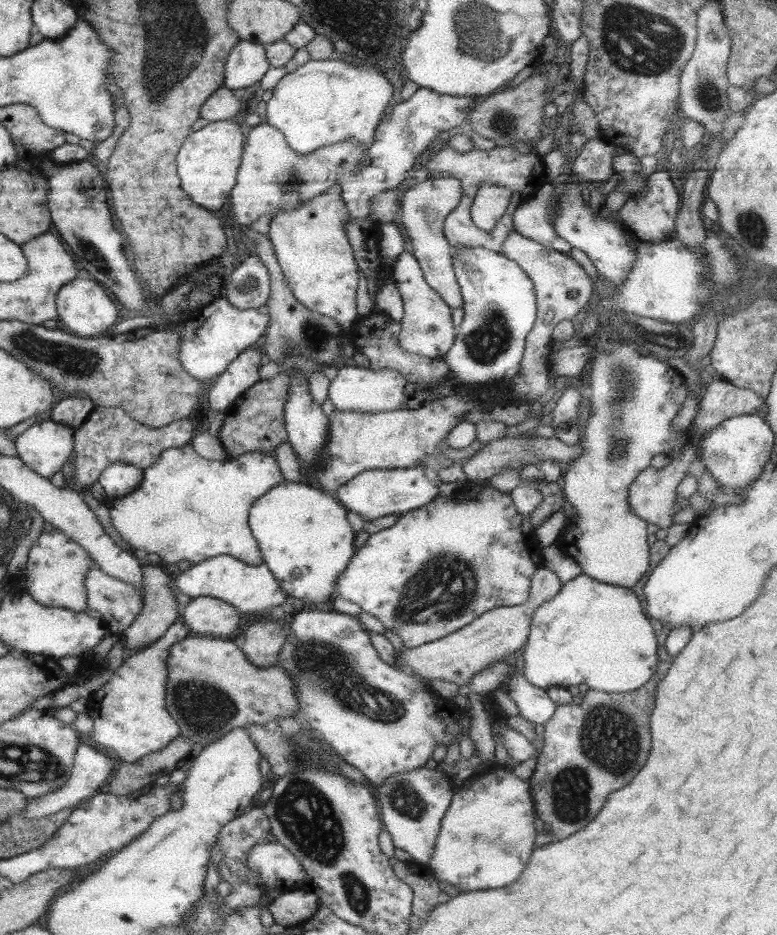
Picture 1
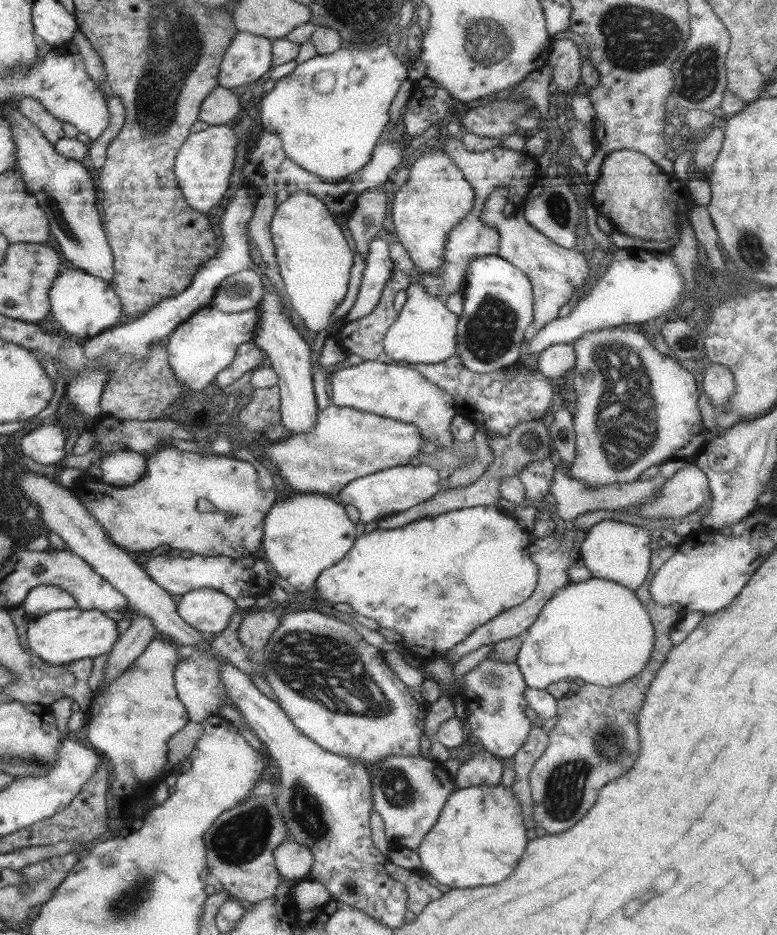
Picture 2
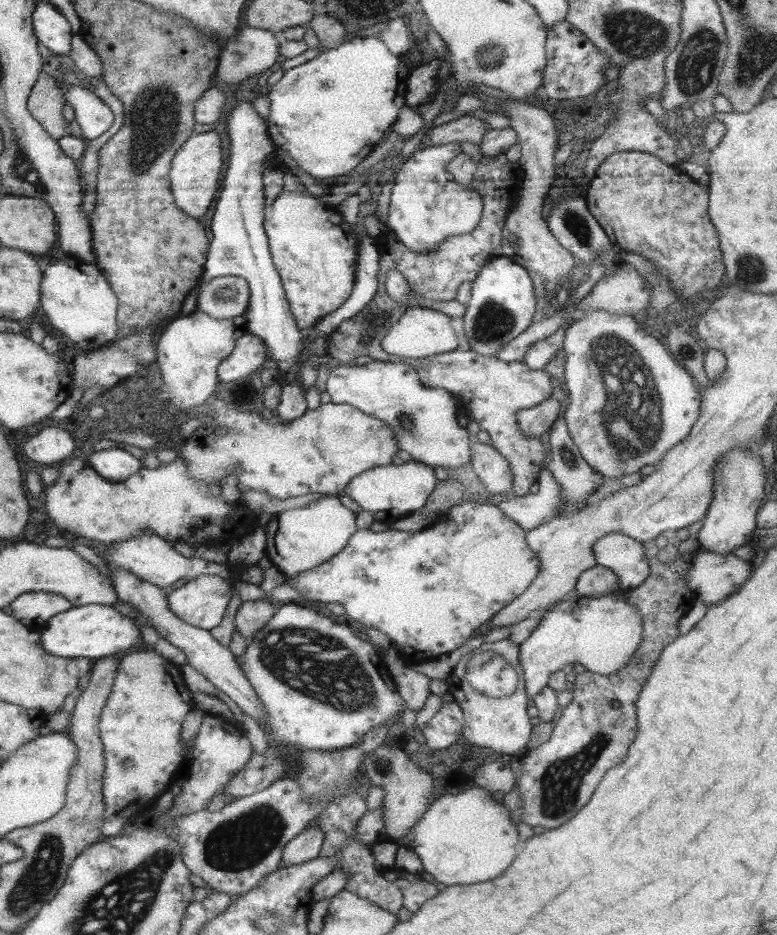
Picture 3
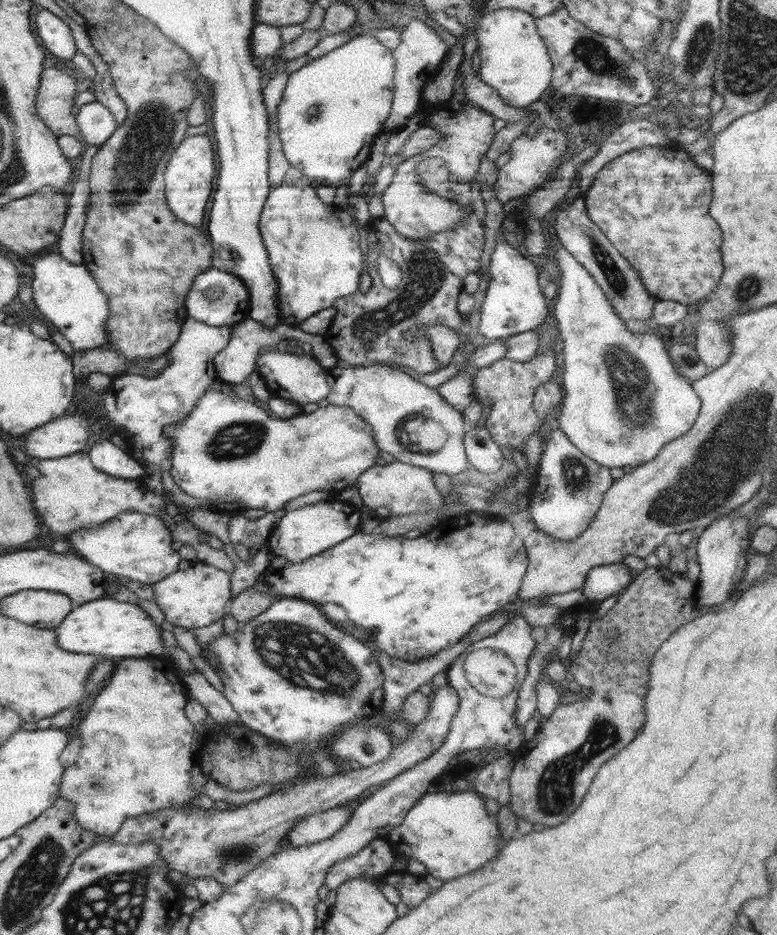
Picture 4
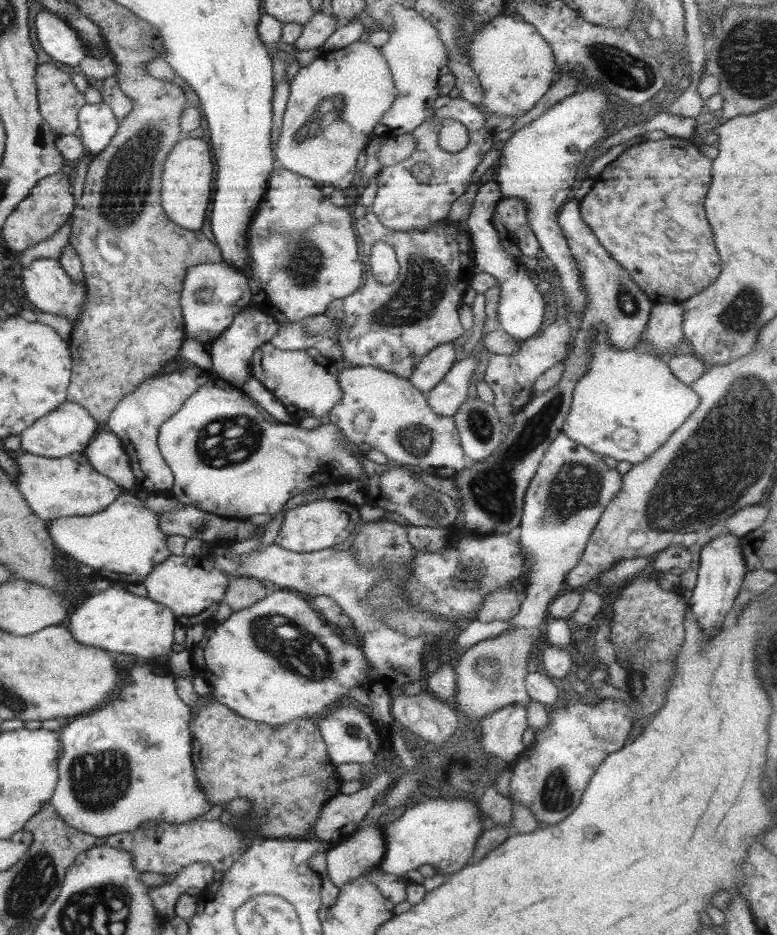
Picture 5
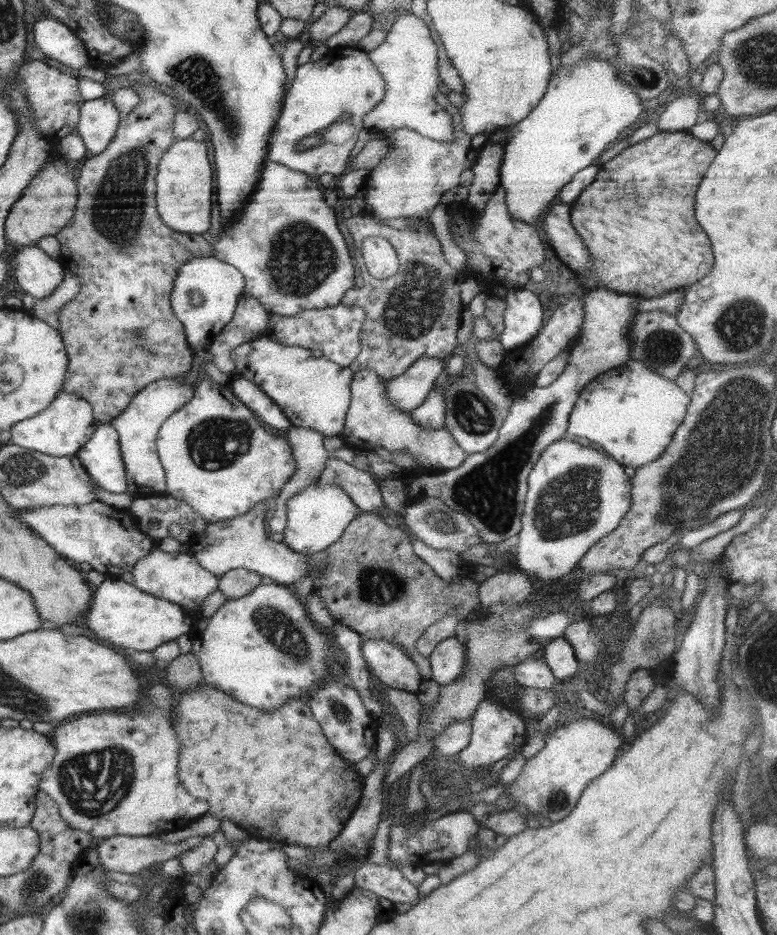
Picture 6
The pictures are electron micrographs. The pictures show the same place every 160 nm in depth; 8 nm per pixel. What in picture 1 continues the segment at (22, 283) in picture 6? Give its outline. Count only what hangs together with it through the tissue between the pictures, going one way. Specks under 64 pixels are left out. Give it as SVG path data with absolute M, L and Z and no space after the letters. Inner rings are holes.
M82 278L72 280L57 292L56 308L58 320L62 320L62 324L66 324L68 330L78 336L100 334L104 330L110 330L110 326L116 324L118 320L113 296L100 283L96 284L92 280L82 280Z

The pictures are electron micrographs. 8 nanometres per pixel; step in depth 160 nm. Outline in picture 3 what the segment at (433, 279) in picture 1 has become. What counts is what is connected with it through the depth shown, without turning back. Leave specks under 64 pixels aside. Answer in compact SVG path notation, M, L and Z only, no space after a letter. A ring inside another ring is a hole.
M459 142L415 150L395 173L386 225L406 249L430 253L446 238L472 232L478 226L483 211L481 196L473 186L454 182L447 170L448 163L461 152Z

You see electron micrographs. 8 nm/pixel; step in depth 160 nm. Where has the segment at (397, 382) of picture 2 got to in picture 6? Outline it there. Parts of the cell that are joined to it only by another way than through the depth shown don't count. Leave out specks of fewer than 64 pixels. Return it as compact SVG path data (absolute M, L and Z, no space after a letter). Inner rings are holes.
M370 369L358 370L352 376L351 401L340 434L345 445L362 451L375 452L376 448L384 448L388 452L407 452L421 462L427 473L460 466L466 460L467 454L460 448L448 429L445 426L430 430L421 427L413 421L411 412L401 411L391 405L384 383L386 380Z

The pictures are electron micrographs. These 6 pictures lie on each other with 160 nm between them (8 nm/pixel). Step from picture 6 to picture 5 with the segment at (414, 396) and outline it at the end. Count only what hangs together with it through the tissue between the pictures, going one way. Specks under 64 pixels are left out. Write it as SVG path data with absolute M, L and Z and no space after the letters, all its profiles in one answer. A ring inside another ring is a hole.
M452 343L436 345L416 365L408 382L426 394L444 379L450 367L455 363L454 358L456 358L456 352Z

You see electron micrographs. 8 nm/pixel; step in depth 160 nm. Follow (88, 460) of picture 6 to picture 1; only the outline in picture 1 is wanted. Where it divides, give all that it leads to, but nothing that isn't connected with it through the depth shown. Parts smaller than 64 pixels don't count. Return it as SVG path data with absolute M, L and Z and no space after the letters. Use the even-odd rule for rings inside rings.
M124 462L109 464L97 478L106 492L107 498L122 498L130 494L143 479L143 469Z

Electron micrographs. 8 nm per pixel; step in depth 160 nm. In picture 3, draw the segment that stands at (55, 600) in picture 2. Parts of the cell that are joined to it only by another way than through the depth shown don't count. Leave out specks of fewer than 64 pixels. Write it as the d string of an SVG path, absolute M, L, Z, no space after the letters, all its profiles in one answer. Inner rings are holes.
M41 591L37 594L20 594L10 604L12 616L17 618L30 630L40 632L49 618L56 613L66 612L71 609L71 602L68 602L62 595Z

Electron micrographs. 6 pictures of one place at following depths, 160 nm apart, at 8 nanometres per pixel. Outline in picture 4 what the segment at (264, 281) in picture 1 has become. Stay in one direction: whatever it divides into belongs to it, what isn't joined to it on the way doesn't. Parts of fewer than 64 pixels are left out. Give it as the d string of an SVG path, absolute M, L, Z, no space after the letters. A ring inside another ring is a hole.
M210 267L192 282L185 306L188 317L205 322L210 326L234 325L249 317L249 292L235 275Z

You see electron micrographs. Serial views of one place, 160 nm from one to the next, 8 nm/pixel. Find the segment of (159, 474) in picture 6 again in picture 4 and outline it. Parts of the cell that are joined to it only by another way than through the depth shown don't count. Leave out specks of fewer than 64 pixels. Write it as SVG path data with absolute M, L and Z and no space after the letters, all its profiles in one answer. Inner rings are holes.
M188 317L181 326L181 331L177 341L169 348L167 355L170 358L170 364L165 366L160 376L153 379L129 377L122 375L114 377L104 393L104 408L106 414L115 422L119 432L126 439L130 454L144 467L146 462L152 464L155 472L160 470L170 470L172 466L173 442L164 434L166 426L171 424L179 424L184 420L191 410L194 410L196 403L199 402L202 395L212 387L215 378L208 376L208 364L213 362L214 357L221 350L226 348L231 337L233 325L226 326L210 326L205 322L200 322L194 318Z

